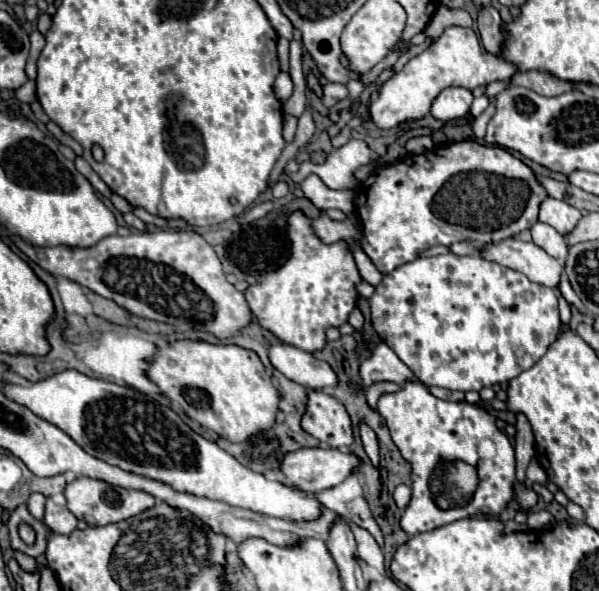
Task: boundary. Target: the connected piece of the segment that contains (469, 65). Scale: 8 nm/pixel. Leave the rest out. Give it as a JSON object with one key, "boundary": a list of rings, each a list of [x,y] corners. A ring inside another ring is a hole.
{"boundary":[[[447,27],[437,41],[431,43],[421,55],[413,57],[395,77],[383,87],[375,103],[371,103],[371,117],[377,127],[397,127],[401,123],[429,115],[431,99],[447,87],[475,89],[491,81],[509,81],[517,73],[517,65],[481,51],[479,39],[473,29]]]}

